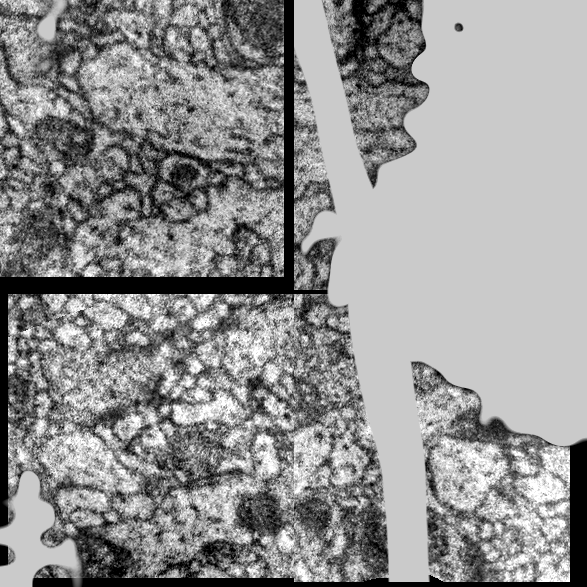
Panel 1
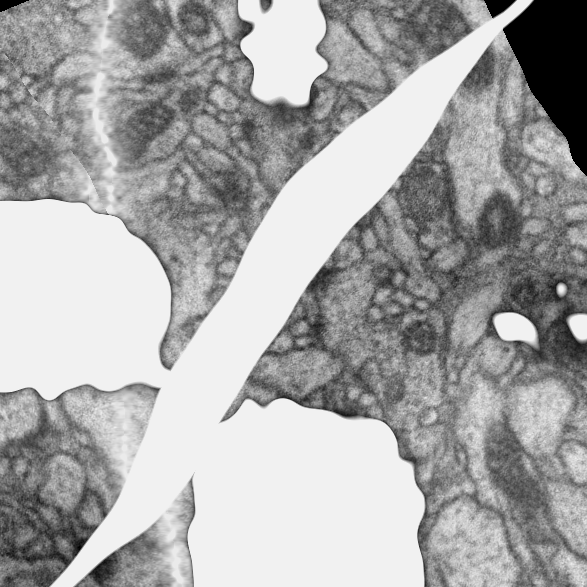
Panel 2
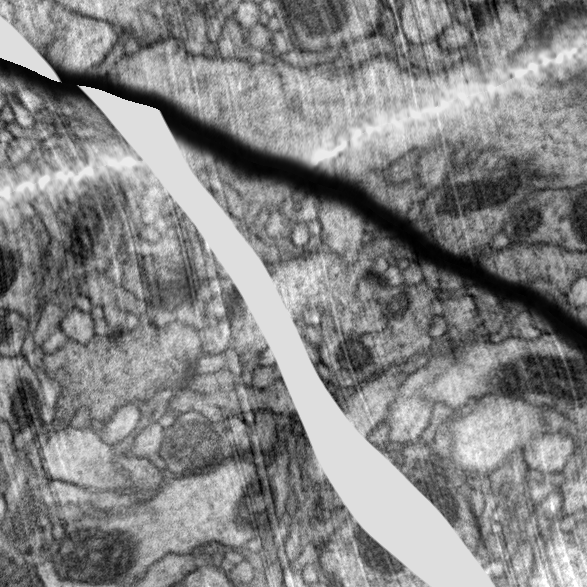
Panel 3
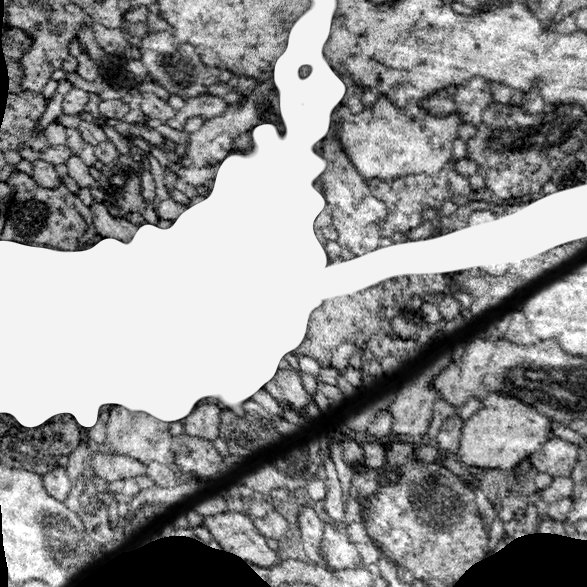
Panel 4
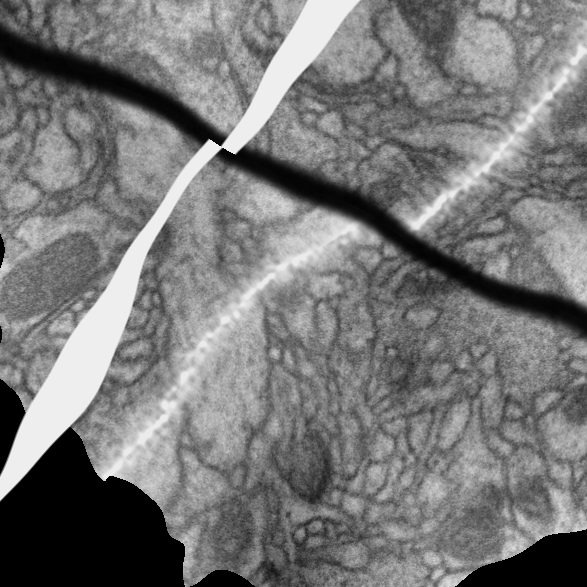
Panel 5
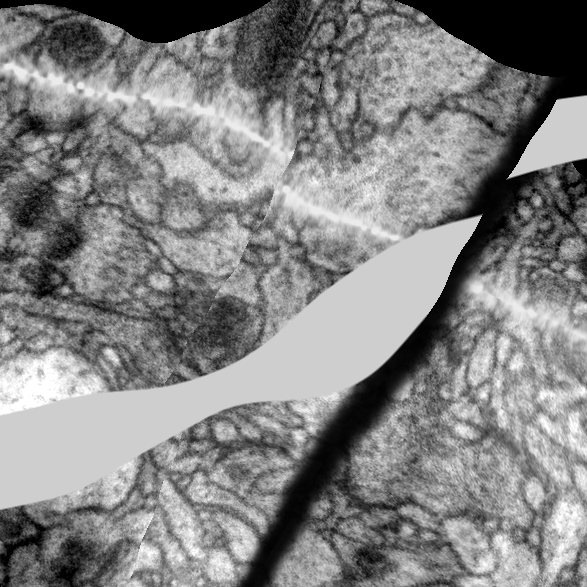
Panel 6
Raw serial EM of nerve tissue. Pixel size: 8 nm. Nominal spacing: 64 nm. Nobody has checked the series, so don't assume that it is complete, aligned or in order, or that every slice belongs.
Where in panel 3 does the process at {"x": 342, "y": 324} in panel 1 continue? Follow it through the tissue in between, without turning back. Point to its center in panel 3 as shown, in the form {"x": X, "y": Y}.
{"x": 413, "y": 276}

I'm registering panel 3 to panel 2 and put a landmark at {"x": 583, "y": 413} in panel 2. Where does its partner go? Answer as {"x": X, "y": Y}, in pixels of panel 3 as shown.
{"x": 498, "y": 480}

